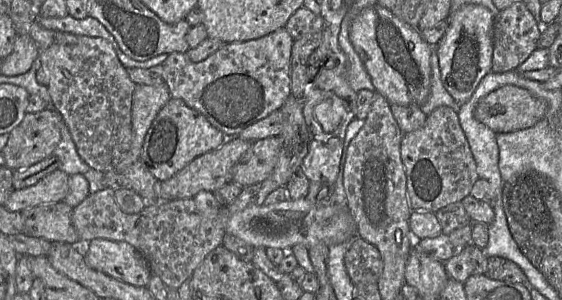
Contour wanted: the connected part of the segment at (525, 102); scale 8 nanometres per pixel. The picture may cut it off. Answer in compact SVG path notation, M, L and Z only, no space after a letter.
M504 85L480 99L475 117L494 132L503 133L534 126L546 110L546 103L526 89Z

